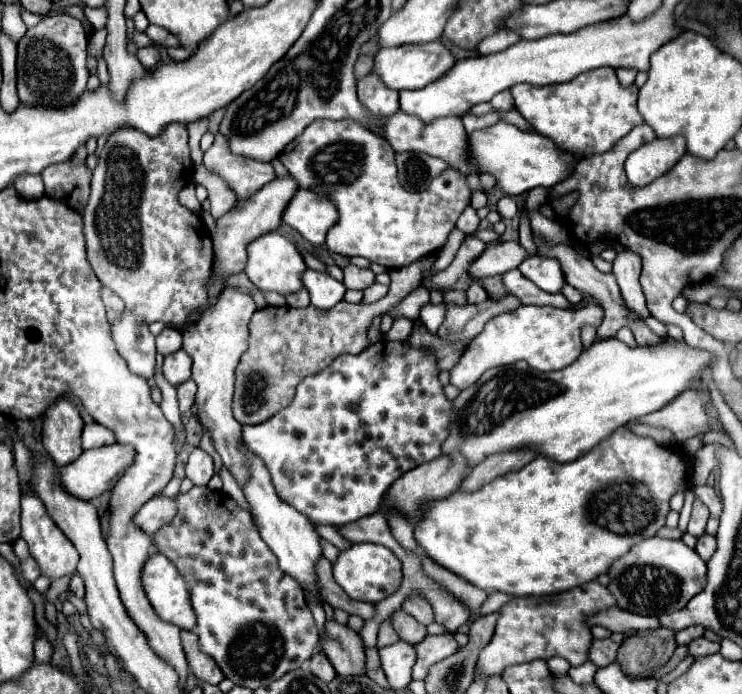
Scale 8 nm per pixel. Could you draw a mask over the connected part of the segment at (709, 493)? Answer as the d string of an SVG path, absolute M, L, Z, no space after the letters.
M704 484L704 486L694 486L694 492L696 492L696 496L710 508L710 514L712 514L712 516L718 516L718 514L720 514L722 504L720 504L720 498L718 498L718 494L716 494L716 490L714 490L712 486L708 486L708 484Z

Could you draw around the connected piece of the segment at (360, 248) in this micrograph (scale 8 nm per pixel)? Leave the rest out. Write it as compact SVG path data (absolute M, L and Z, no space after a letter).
M314 120L278 154L278 160L296 178L300 188L324 194L334 202L338 210L338 222L326 234L328 250L348 258L362 256L388 270L408 266L412 260L428 256L428 252L438 252L444 246L450 230L456 226L458 216L470 204L472 192L466 186L466 176L454 168L444 170L436 180L432 180L428 190L406 192L398 182L394 152L388 140L368 132L368 128L356 120Z

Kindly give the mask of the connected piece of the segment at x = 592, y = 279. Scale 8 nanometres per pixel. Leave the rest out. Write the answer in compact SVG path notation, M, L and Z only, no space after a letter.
M534 236L534 242L536 242L536 246L538 246L538 254L542 254L542 256L552 256L552 258L560 260L562 270L564 270L564 276L566 276L566 282L568 282L570 286L574 286L576 290L580 290L584 298L594 298L594 300L604 308L604 320L602 320L602 324L598 326L598 336L602 336L602 338L614 338L618 330L626 326L626 328L632 330L632 334L634 334L638 346L658 346L658 344L664 340L664 338L660 338L658 334L654 334L654 332L652 332L652 330L650 330L642 320L630 316L630 310L628 310L628 306L626 306L624 300L622 300L620 288L618 288L616 278L614 278L612 272L604 274L604 272L596 270L594 264L592 264L588 258L578 256L578 254L574 252L572 246L558 244L558 246L548 248L548 246L538 238L538 236Z

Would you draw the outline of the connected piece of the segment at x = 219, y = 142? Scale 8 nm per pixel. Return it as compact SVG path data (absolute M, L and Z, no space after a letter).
M216 136L210 150L204 152L204 166L210 174L220 176L240 200L256 194L262 186L276 180L272 164L260 164L228 152L224 136Z

